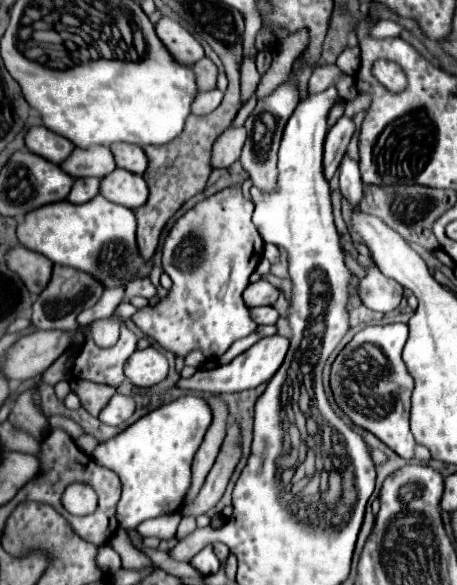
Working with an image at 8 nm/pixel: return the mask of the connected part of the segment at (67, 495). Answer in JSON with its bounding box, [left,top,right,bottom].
[62,483,97,516]

